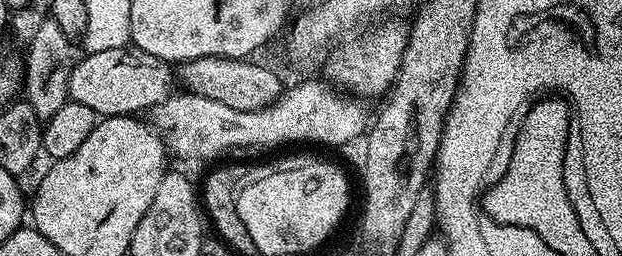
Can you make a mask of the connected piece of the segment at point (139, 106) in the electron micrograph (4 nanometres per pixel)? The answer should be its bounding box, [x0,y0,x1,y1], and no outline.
[69,45,175,118]

